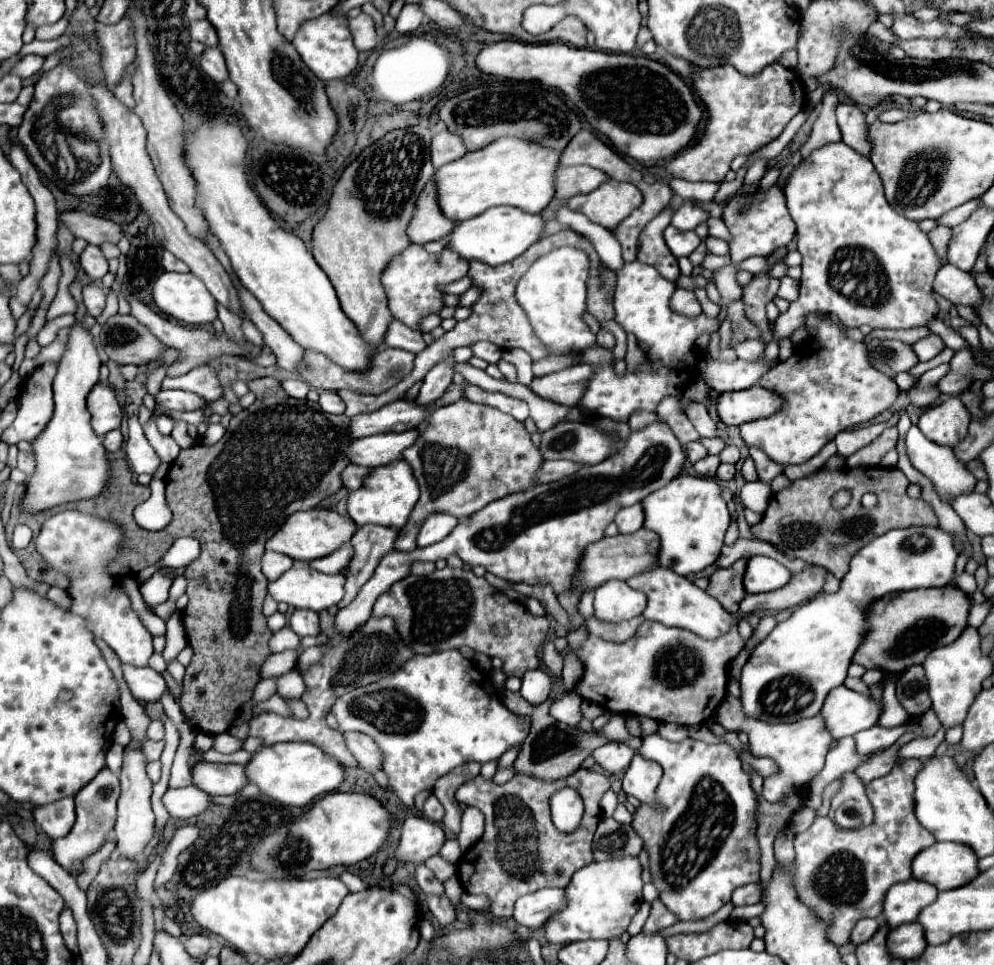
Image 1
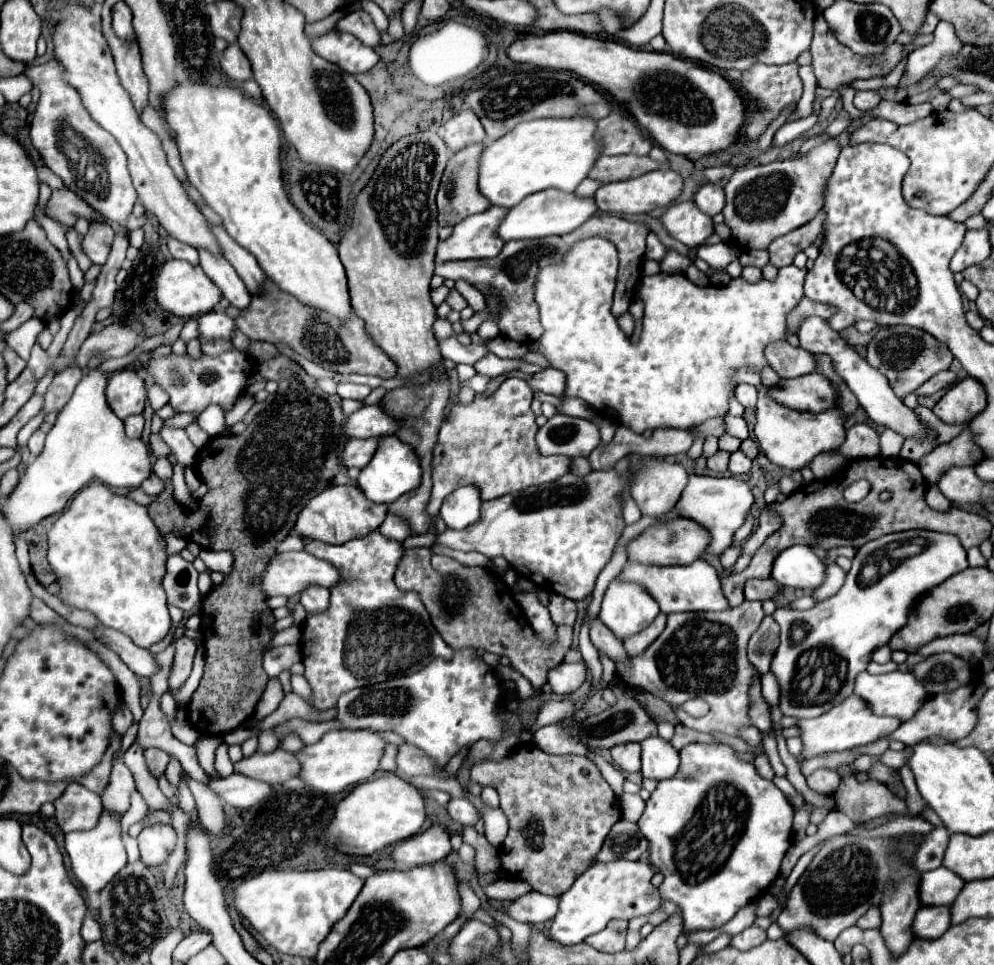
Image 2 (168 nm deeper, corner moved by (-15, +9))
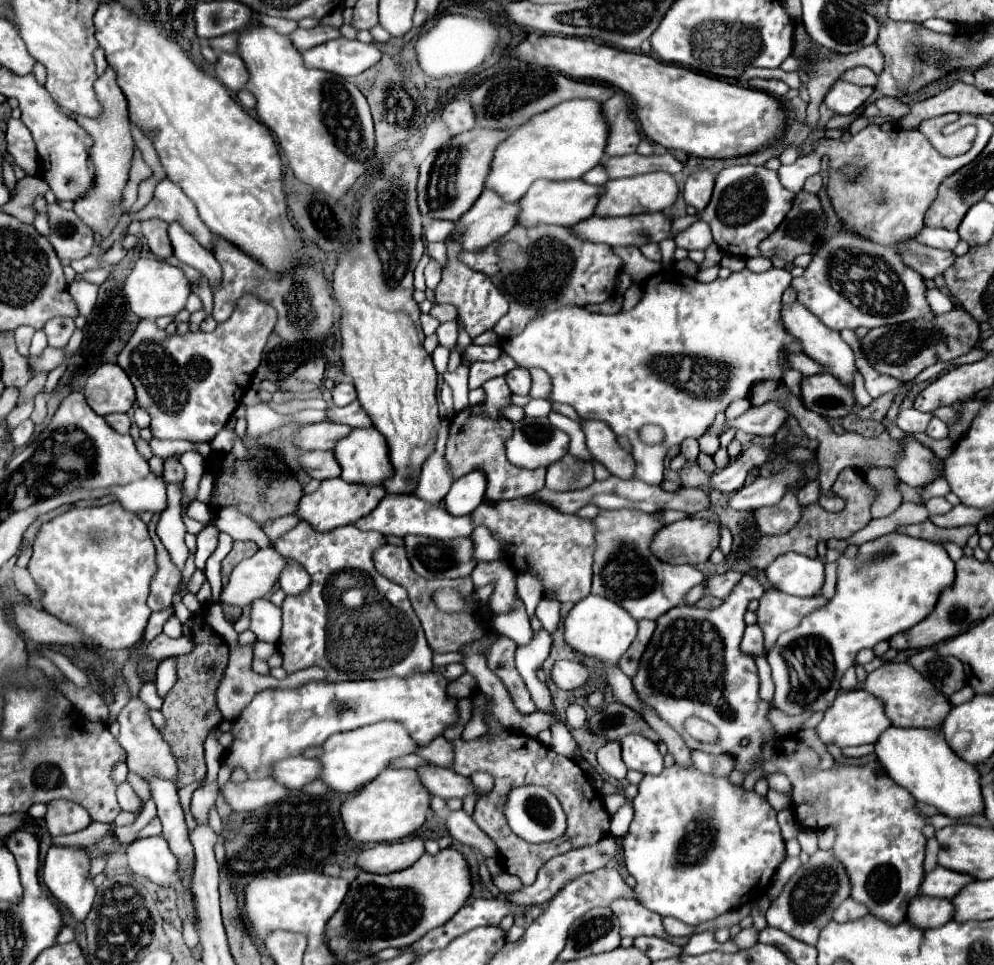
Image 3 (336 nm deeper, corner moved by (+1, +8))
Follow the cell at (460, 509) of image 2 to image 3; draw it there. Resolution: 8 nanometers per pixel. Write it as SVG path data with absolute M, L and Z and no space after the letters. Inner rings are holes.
M470 471L468 475L454 481L448 495L444 497L446 509L452 515L468 515L474 511L486 493L486 475L484 471Z

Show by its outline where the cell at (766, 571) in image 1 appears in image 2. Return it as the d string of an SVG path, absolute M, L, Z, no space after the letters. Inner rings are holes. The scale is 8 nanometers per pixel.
M790 546L774 560L772 578L788 588L816 588L824 580L824 570L810 546Z

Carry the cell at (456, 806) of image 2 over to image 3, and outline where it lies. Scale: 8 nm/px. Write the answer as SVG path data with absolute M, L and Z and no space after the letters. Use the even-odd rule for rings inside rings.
M462 809L452 811L446 825L448 825L448 831L450 831L452 839L480 851L484 857L496 857L498 855L496 843L492 843L492 839Z

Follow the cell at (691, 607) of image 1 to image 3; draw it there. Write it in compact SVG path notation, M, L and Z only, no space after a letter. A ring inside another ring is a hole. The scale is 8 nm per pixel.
M636 509L600 511L592 519L596 527L592 593L602 595L624 607L636 621L658 619L672 607L680 605L684 595L706 577L694 565L668 565L650 551L652 537L662 529L662 513L646 515Z

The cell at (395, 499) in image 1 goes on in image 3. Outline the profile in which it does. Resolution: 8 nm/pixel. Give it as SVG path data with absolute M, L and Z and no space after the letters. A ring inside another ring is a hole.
M356 427L352 429L336 447L332 449L336 461L342 469L342 479L348 483L364 483L364 485L380 485L386 477L392 477L392 465L388 459L388 445L380 431L374 427Z

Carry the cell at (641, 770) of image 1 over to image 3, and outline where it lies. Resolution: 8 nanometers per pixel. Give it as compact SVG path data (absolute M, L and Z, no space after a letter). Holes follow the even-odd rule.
M626 735L620 739L622 759L628 769L640 773L658 775L664 769L664 757L658 751L658 745L642 735Z

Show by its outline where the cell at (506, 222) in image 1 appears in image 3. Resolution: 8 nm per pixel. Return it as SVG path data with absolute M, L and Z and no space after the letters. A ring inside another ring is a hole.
M540 179L536 183L532 183L530 191L520 199L520 217L518 223L532 227L536 223L550 223L550 225L574 225L580 223L580 219L588 219L594 215L596 203L600 199L600 195L604 193L602 185L590 185L582 179L576 181L548 181L548 179Z

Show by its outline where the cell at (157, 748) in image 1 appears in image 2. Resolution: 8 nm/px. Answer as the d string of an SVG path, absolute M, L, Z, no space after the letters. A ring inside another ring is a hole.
M170 756L170 762L168 762L168 768L166 768L166 776L168 776L168 780L172 782L172 784L178 784L178 780L180 780L180 774L182 774L182 768L180 768L180 762L174 758L174 756Z

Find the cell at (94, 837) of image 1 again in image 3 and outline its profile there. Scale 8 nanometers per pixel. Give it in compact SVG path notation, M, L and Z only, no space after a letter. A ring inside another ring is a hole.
M50 847L46 861L44 861L44 869L42 869L42 879L46 887L72 913L76 921L86 919L96 897L96 887L92 879L88 877L88 869L90 869L88 853L82 849L66 849L66 847Z

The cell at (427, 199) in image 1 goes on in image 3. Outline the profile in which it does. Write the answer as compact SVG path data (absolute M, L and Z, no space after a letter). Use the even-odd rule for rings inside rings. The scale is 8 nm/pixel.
M474 127L472 131L450 137L446 145L430 153L420 165L418 177L418 207L422 217L458 221L484 191L492 155L496 147L508 137L508 133L510 131L488 131L482 127Z

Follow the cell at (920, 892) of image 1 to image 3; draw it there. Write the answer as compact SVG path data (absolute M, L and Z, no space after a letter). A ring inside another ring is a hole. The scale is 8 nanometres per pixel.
M936 867L934 871L926 873L920 891L924 895L930 895L930 897L952 899L952 897L958 895L958 891L962 887L966 887L972 881L976 881L976 879L972 879L972 875L960 875L956 871L948 871L944 867Z

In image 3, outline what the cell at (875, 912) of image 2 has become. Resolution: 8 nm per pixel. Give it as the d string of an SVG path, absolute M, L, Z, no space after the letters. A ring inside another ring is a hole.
M850 897L844 899L844 903L840 903L840 907L834 911L834 921L838 923L844 923L844 921L852 921L852 919L860 919L868 913L868 907L864 907L862 903L856 903L852 901Z

